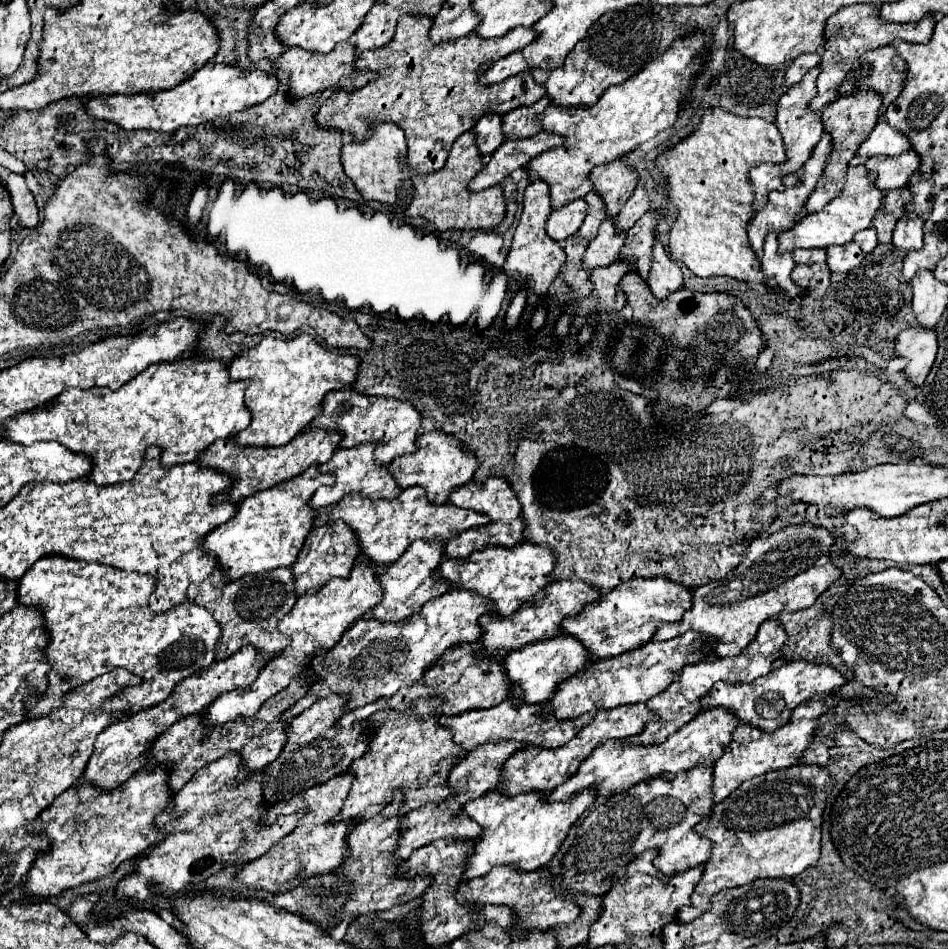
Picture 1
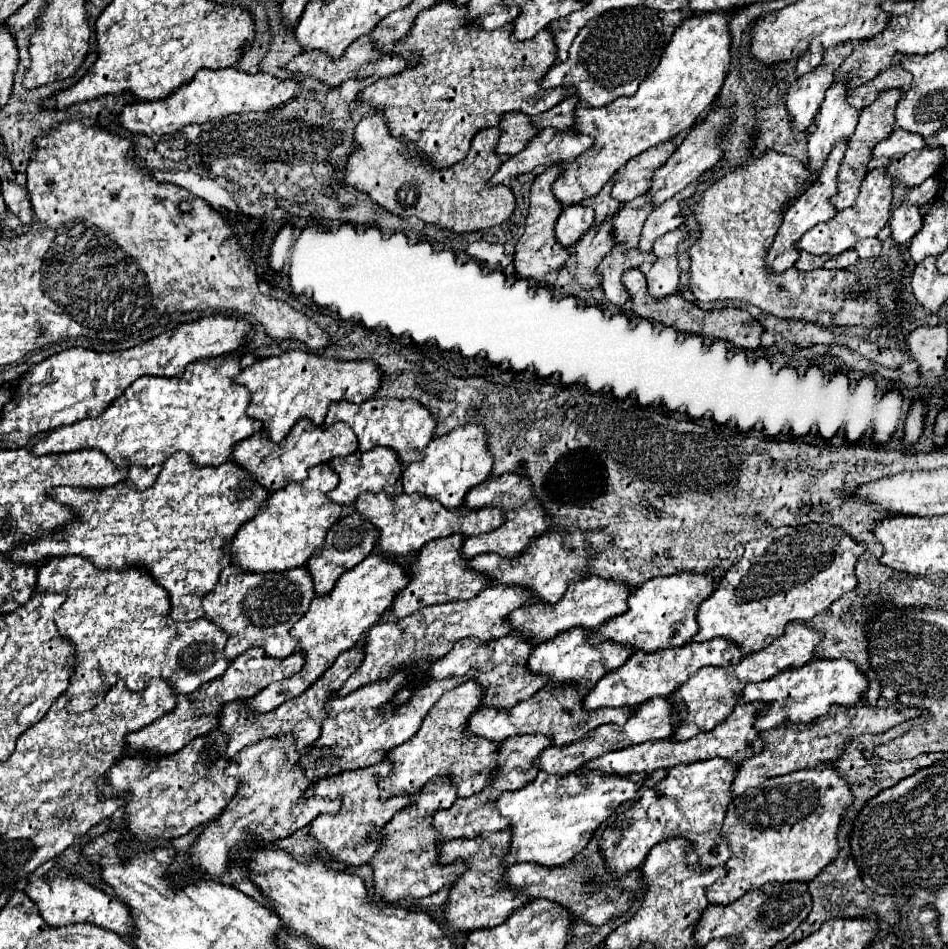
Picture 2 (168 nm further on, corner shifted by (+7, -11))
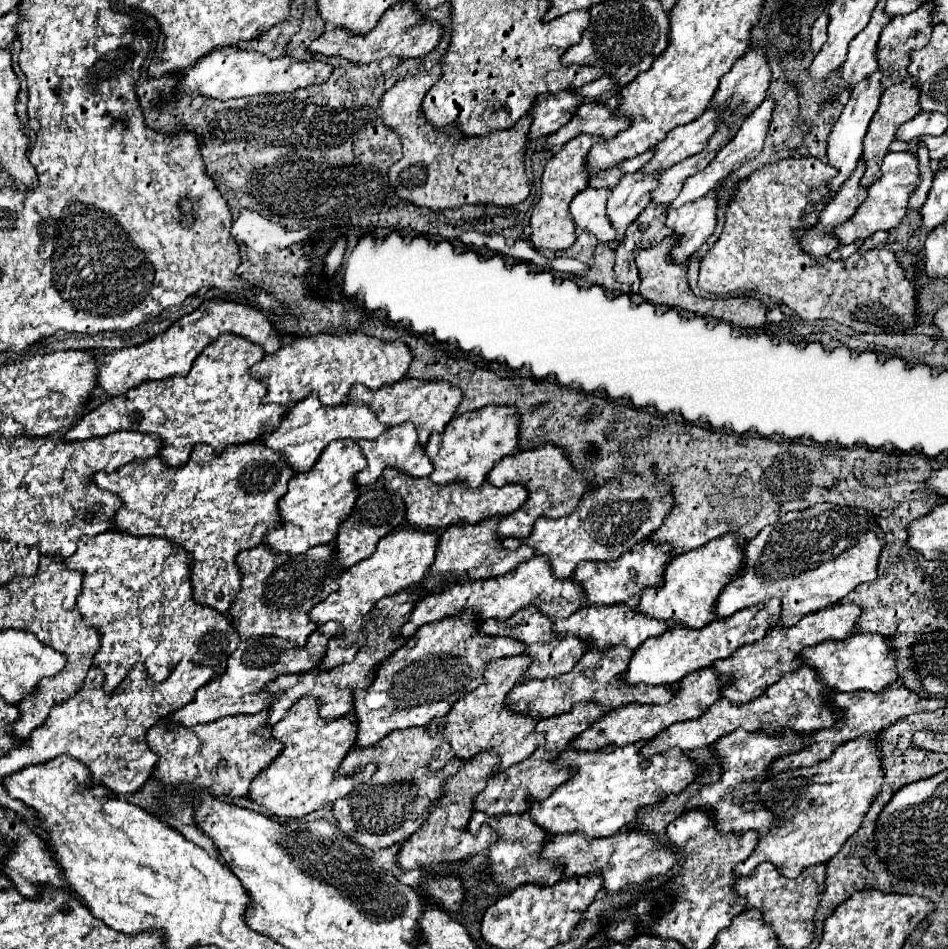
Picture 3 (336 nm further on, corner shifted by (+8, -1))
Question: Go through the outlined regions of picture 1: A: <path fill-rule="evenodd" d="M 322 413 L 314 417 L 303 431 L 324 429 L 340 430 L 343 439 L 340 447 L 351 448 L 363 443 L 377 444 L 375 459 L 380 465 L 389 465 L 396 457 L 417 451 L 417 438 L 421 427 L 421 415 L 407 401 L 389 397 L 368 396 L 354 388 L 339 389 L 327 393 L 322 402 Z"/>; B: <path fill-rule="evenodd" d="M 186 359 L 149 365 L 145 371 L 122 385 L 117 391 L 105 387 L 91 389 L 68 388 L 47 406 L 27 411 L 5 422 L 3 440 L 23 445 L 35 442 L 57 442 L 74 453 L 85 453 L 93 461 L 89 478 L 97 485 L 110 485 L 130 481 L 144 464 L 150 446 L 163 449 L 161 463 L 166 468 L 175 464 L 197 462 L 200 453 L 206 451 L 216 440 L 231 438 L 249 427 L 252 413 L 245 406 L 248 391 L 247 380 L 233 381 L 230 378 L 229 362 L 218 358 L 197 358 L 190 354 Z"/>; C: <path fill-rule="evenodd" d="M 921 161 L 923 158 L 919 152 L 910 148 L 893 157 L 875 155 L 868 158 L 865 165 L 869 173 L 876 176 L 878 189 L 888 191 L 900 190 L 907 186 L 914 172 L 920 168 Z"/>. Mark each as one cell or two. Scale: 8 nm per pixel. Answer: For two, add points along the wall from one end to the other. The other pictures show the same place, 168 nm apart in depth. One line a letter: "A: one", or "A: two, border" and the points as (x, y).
A: one
B: one
C: one

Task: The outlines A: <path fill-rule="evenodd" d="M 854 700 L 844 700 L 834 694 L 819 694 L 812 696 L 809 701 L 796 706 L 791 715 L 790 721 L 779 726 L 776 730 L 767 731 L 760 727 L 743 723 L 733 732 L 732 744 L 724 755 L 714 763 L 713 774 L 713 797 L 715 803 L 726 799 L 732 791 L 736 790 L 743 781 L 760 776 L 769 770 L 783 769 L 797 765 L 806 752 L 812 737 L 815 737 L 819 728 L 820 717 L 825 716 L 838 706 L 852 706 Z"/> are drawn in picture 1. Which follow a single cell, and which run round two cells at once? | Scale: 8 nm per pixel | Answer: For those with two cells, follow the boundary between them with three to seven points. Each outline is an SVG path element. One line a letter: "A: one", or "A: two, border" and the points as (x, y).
A: one

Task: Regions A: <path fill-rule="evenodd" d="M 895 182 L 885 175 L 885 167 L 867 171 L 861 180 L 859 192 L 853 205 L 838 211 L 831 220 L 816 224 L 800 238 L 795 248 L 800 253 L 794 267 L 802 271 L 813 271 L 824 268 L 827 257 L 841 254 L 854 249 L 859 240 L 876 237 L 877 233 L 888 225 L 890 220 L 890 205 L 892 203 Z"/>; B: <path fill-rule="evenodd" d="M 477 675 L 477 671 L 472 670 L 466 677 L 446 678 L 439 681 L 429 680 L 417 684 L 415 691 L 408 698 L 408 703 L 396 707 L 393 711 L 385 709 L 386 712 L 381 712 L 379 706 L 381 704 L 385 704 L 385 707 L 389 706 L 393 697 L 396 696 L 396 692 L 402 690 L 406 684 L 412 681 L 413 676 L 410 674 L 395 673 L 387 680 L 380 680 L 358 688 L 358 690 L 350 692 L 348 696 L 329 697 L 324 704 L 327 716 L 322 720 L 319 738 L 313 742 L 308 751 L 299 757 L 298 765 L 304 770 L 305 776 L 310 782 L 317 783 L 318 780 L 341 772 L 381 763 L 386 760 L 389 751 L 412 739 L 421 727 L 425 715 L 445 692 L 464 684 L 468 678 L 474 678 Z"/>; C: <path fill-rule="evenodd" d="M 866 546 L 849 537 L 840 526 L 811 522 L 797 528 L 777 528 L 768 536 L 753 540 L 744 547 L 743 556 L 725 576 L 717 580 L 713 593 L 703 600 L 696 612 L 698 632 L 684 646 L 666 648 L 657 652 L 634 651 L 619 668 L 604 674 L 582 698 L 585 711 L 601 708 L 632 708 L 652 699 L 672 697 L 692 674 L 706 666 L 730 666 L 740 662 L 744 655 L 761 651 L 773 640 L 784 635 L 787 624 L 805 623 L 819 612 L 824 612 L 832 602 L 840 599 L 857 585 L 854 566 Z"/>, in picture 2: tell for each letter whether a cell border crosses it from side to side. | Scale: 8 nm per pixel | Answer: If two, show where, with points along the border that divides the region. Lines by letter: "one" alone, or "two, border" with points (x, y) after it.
A: two, border (800, 253), (804, 250), (816, 255), (827, 256)
B: one
C: two, border (689, 643), (711, 638), (729, 639), (738, 647), (743, 655)

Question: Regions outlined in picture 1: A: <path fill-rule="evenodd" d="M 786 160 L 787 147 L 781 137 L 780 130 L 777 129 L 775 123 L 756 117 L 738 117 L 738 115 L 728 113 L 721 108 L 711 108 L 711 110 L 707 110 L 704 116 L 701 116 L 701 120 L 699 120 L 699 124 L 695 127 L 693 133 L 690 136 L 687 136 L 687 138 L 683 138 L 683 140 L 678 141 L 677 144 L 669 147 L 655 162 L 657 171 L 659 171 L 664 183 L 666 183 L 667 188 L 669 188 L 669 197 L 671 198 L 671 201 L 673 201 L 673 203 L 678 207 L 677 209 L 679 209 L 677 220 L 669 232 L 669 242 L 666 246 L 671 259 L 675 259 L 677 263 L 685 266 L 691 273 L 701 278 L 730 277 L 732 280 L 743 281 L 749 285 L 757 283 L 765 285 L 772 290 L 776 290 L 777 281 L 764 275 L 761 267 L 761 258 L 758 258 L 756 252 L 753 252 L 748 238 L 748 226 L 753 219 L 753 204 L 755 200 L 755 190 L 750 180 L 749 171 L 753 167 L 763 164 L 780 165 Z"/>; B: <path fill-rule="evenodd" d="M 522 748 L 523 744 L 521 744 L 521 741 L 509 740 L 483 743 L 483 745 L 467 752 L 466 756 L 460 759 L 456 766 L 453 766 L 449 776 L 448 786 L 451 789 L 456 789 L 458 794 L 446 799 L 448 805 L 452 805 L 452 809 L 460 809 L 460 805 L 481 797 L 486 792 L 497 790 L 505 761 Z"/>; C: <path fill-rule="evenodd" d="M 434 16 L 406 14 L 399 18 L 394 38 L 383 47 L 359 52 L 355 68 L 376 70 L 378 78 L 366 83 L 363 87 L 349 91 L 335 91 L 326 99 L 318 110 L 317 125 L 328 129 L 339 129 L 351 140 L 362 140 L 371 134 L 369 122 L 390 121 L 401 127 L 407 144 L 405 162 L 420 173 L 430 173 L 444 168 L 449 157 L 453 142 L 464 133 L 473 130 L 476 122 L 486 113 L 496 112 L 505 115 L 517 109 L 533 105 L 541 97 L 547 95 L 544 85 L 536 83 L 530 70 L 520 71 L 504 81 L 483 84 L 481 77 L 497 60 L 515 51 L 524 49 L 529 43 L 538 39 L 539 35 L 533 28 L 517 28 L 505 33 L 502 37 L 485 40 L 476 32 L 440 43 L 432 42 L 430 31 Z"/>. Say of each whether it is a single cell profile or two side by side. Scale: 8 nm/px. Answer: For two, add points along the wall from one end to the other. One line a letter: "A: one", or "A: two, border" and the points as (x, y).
A: one
B: one
C: one

